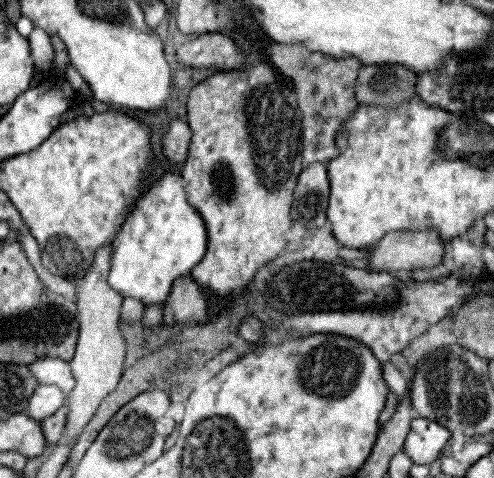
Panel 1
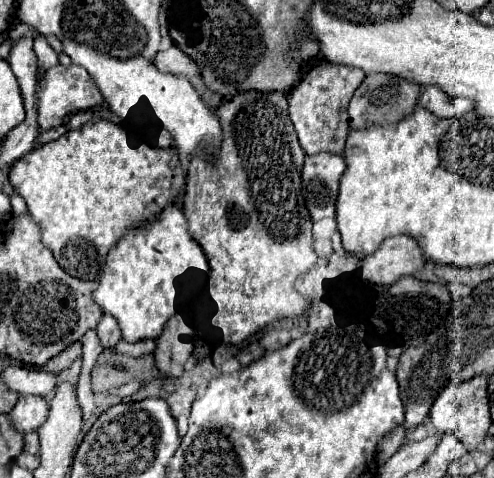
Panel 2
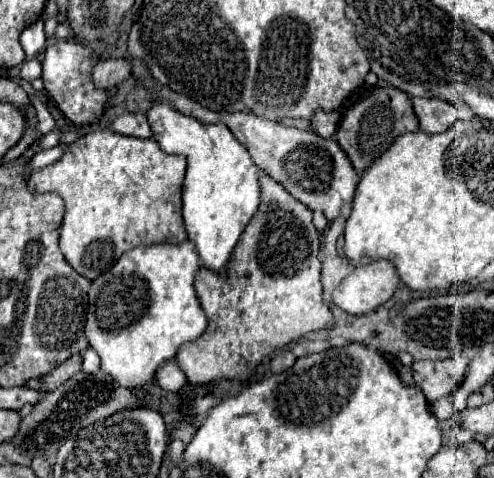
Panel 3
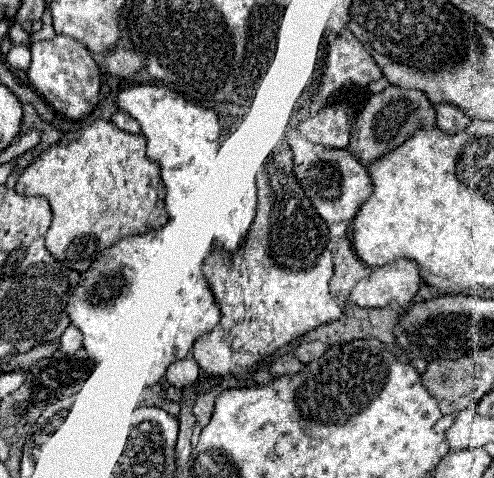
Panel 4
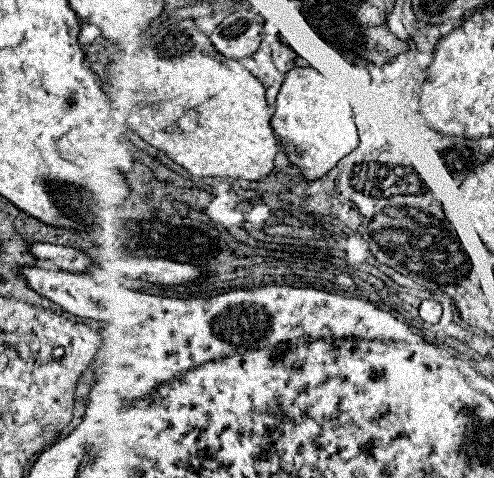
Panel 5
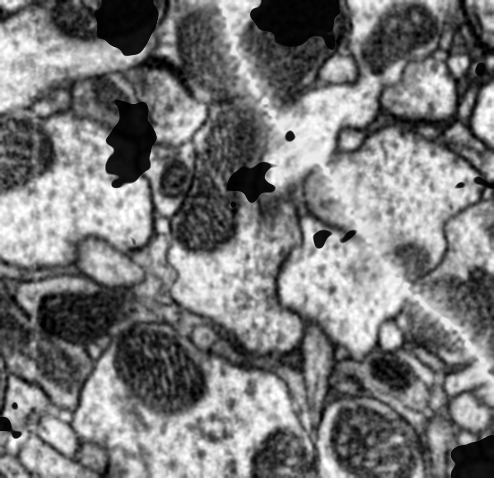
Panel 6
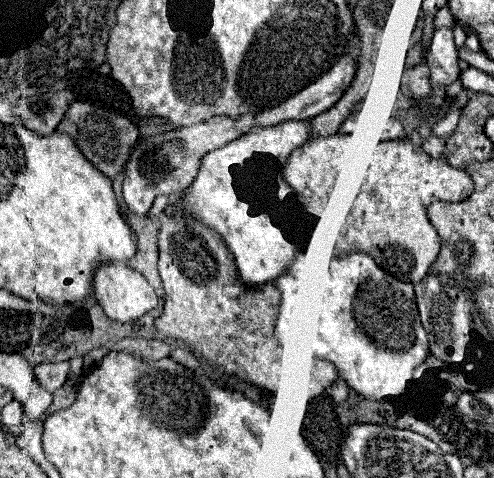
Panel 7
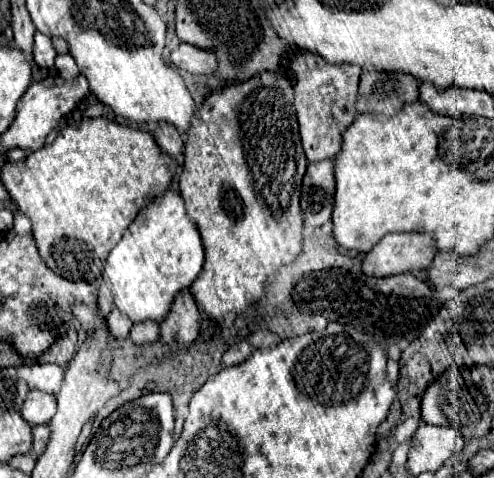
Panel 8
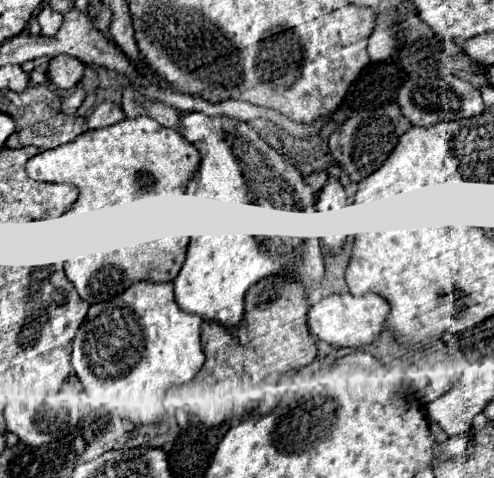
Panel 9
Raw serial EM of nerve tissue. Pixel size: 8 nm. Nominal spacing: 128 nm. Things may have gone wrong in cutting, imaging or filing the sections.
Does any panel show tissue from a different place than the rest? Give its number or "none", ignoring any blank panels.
5

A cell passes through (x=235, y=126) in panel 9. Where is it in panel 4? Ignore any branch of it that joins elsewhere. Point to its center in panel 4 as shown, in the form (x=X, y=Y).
(x=184, y=138)

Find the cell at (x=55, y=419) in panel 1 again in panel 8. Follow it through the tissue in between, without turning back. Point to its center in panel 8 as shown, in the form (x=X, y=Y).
(x=41, y=434)

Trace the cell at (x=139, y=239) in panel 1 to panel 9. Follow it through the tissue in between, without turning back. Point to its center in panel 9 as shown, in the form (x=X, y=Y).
(x=131, y=349)

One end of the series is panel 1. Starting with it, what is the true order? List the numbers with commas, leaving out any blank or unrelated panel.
1, 8, 2, 6, 4, 3, 7, 9

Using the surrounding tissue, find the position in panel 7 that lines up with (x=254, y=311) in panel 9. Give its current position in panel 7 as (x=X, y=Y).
(x=217, y=288)

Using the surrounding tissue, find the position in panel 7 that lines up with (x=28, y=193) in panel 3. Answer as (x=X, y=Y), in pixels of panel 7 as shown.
(x=478, y=197)

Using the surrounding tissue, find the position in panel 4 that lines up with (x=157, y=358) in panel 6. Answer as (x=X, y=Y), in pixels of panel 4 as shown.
(x=348, y=370)

